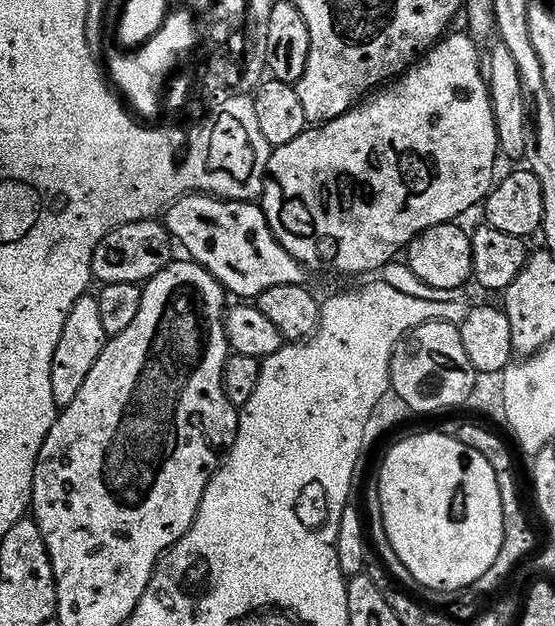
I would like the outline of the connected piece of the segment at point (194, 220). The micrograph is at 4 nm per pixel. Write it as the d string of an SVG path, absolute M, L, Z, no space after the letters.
M186 193L179 203L170 207L170 212L164 218L165 230L174 227L174 231L182 231L182 239L186 243L194 243L194 253L190 258L198 255L195 263L205 267L227 292L239 295L239 300L254 301L268 289L277 287L296 287L294 279L298 279L298 267L294 267L294 256L288 254L284 245L270 228L270 217L257 202L239 201L236 199L220 199L209 193Z

